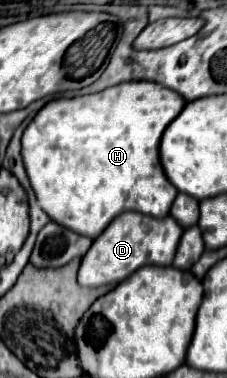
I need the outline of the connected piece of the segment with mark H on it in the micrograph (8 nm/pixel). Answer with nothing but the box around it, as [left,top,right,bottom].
[22,81,186,239]

